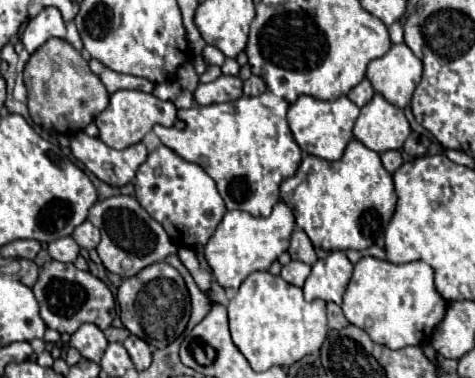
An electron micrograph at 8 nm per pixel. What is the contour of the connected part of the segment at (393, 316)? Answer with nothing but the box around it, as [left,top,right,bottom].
[343,256,447,350]

